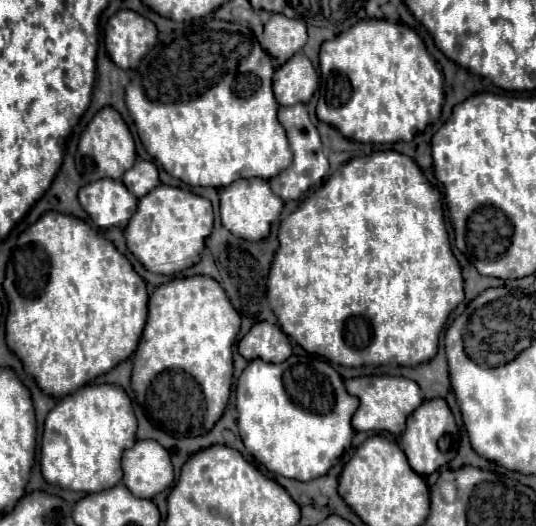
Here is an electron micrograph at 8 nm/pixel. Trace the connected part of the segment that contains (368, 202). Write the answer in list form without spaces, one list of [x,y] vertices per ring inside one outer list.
[[[377,151],[369,157],[351,159],[349,163],[339,167],[321,189],[317,189],[311,197],[307,197],[297,211],[293,211],[289,217],[281,221],[279,249],[275,253],[269,281],[267,281],[267,299],[271,303],[271,309],[283,333],[293,341],[297,341],[307,353],[327,357],[331,363],[339,363],[345,367],[365,367],[365,365],[379,367],[379,365],[395,365],[395,363],[401,367],[415,367],[419,363],[433,359],[437,355],[439,333],[449,313],[465,299],[461,267],[455,255],[451,253],[439,191],[425,179],[425,175],[421,173],[421,169],[411,157],[401,155],[397,151]]]

